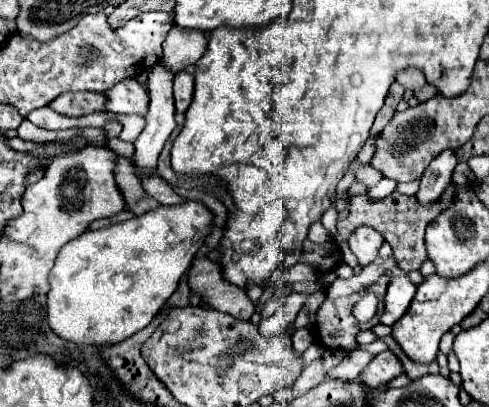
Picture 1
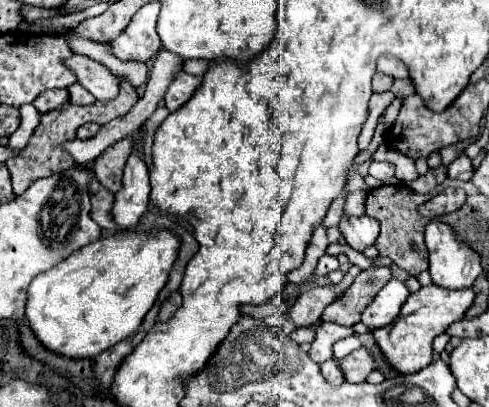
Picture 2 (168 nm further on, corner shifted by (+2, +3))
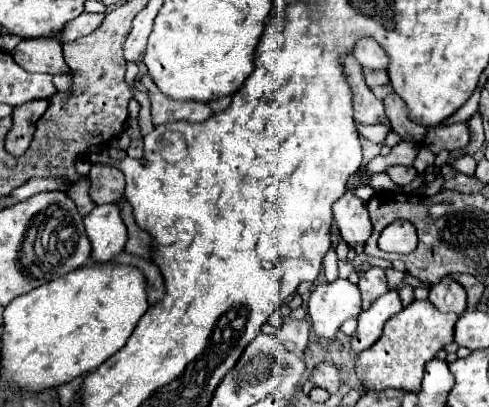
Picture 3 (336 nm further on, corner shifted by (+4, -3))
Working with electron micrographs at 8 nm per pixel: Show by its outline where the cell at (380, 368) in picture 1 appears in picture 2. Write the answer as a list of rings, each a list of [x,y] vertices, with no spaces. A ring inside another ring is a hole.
[[[358,348],[352,354],[348,354],[344,360],[340,360],[342,370],[346,372],[346,382],[364,382],[372,370],[378,368],[372,352],[366,348]]]

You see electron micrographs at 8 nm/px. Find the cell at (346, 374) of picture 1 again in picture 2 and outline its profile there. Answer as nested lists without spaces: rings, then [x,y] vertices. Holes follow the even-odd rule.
[[[336,358],[326,360],[326,362],[320,366],[320,370],[322,370],[322,376],[324,376],[326,380],[330,380],[330,384],[342,384],[342,382],[344,382],[344,372],[342,372],[342,368],[340,368],[340,364],[338,364]]]

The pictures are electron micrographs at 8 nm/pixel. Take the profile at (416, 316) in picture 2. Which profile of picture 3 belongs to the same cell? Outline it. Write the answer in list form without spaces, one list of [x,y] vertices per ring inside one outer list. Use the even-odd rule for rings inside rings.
[[[414,300],[396,318],[384,324],[384,334],[356,358],[356,376],[366,390],[420,390],[424,364],[432,360],[446,344],[454,340],[452,330],[456,324],[456,314],[440,314],[428,300]]]

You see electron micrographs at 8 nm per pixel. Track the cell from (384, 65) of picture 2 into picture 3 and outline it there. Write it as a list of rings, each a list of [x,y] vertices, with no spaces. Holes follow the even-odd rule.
[[[360,38],[354,44],[352,54],[366,68],[386,68],[388,66],[388,56],[374,38]]]

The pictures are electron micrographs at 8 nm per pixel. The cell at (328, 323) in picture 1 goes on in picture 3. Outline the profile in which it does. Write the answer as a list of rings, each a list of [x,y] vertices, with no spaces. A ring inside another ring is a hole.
[[[368,268],[360,276],[360,290],[362,298],[366,298],[366,306],[370,306],[376,298],[380,298],[388,288],[386,288],[386,276],[382,268]]]

